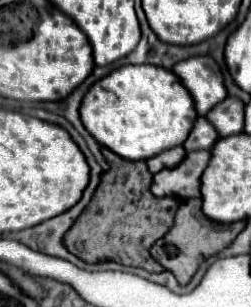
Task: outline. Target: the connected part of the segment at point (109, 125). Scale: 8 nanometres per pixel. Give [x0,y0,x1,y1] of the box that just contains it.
[79,65,197,161]

